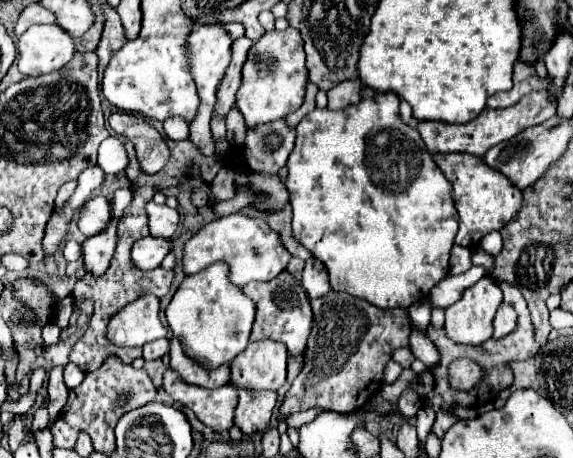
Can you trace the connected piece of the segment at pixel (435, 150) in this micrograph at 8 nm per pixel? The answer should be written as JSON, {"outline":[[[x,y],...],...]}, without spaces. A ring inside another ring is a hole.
{"outline":[[[544,90],[540,92],[530,92],[522,96],[514,106],[500,108],[500,110],[490,110],[484,108],[480,116],[468,124],[418,124],[418,132],[422,140],[426,142],[430,154],[452,154],[452,152],[466,152],[472,156],[484,156],[492,146],[510,140],[518,132],[536,126],[556,114],[556,104],[544,96]]]}

